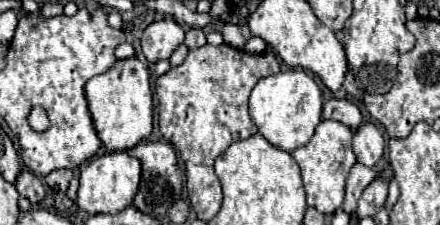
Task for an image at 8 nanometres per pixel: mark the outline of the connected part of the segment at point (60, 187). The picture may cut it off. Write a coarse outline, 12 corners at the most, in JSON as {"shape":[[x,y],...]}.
{"shape":[[53,170],[45,182],[55,192],[67,192],[71,170]]}

